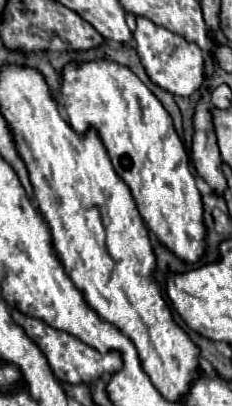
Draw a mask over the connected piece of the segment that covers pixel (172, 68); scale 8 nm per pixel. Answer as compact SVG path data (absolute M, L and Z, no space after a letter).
M136 17L134 41L140 61L146 69L146 75L150 77L152 83L162 87L164 91L180 97L190 97L204 83L204 57L202 49L196 43L188 43L180 35L174 35L168 29L154 25L146 17Z

